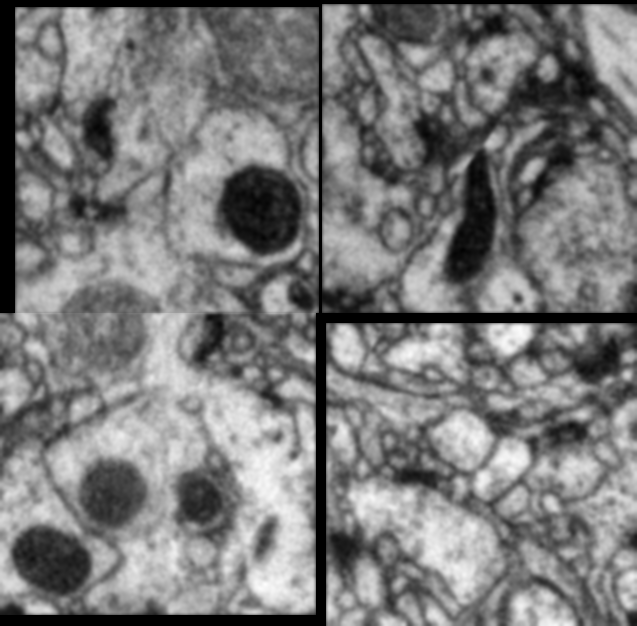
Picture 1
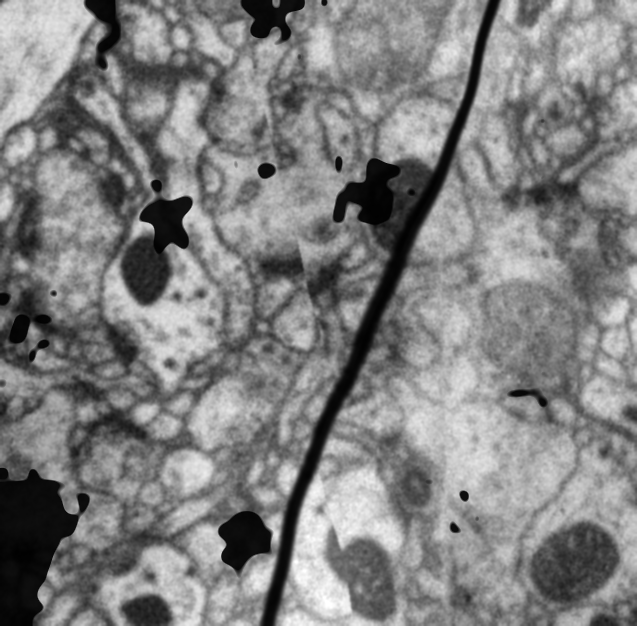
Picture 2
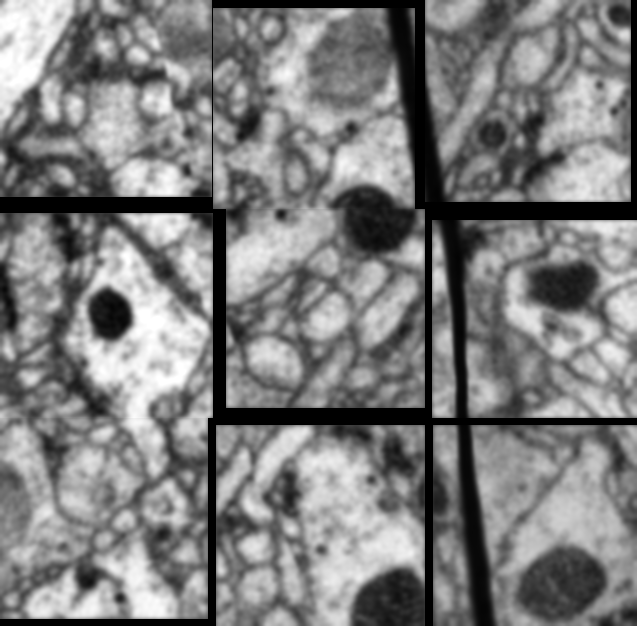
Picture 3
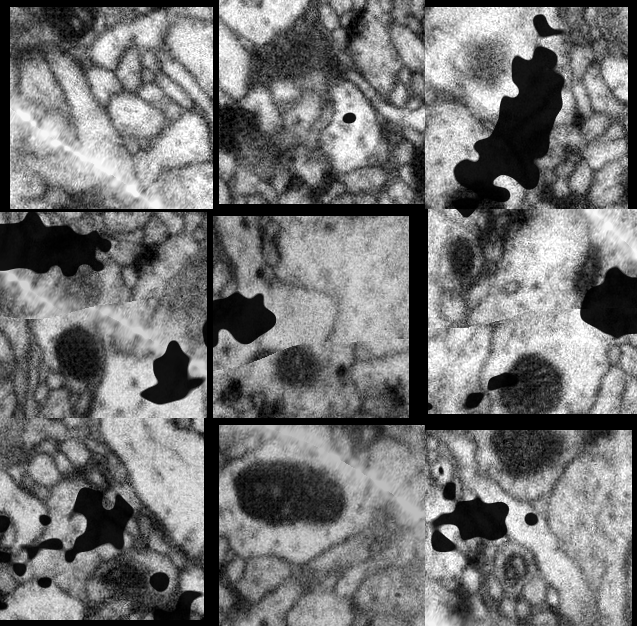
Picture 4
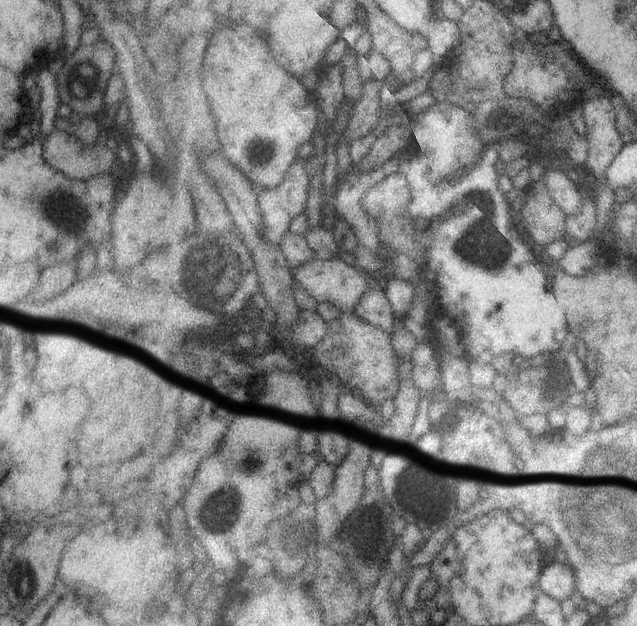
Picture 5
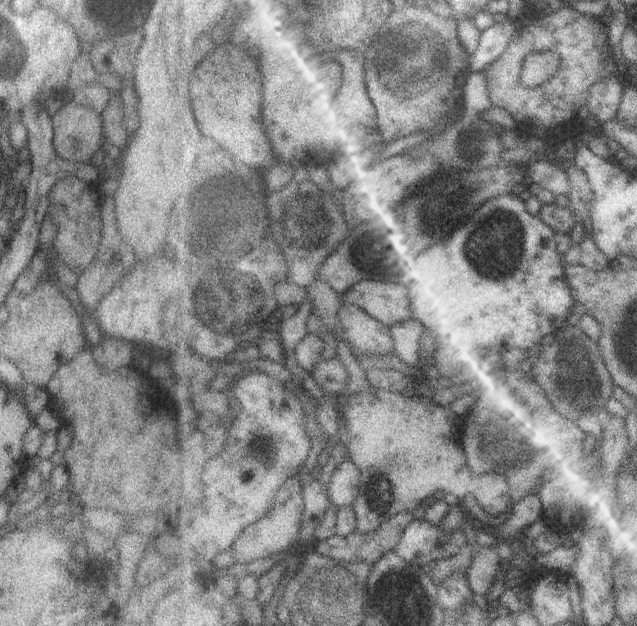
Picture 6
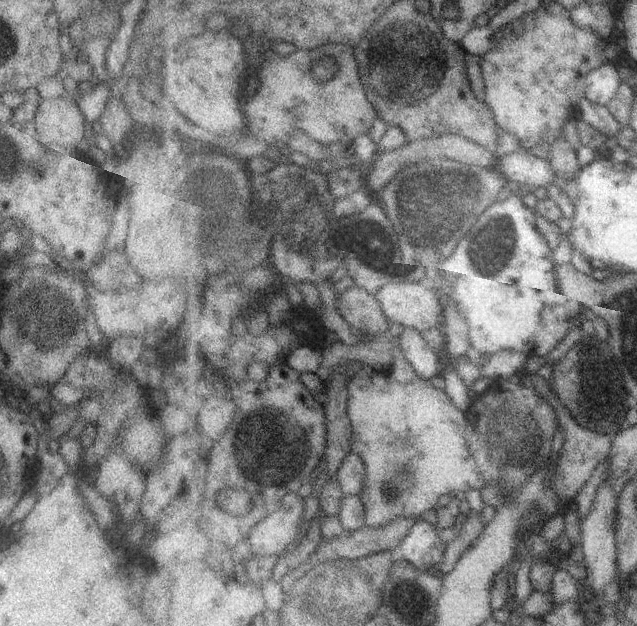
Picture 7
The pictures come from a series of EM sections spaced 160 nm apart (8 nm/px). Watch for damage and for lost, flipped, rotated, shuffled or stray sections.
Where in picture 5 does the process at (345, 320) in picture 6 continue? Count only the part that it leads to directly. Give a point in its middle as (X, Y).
(362, 356)

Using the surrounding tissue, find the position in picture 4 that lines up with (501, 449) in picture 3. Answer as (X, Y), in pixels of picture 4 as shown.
(330, 241)

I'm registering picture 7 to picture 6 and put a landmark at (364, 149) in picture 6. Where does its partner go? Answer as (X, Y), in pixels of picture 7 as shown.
(360, 148)

